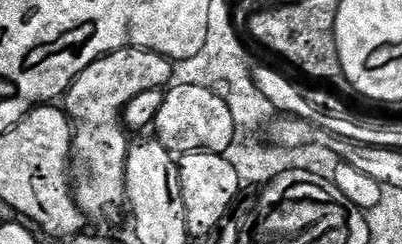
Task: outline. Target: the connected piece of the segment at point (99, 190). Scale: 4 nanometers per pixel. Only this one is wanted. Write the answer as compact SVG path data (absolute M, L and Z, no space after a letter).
M126 47L102 55L71 82L65 96L65 110L73 132L73 194L84 216L103 219L119 206L122 208L127 198L127 151L99 151L99 131L118 128L123 108L137 93L166 88L172 82L172 66L172 60L163 55L143 47Z

